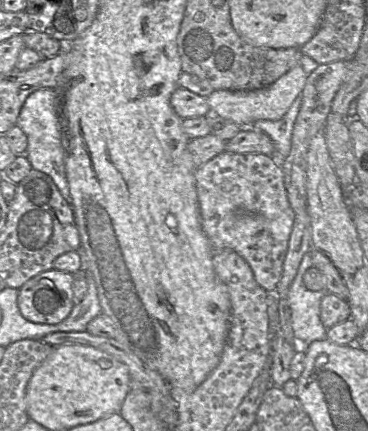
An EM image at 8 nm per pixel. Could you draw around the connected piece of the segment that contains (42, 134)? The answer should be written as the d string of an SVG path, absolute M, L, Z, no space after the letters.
M41 88L32 92L25 100L16 125L25 133L27 137L27 149L25 155L33 169L47 174L55 183L62 197L70 204L72 198L65 173L66 151L61 128L58 125L55 115L55 88Z

